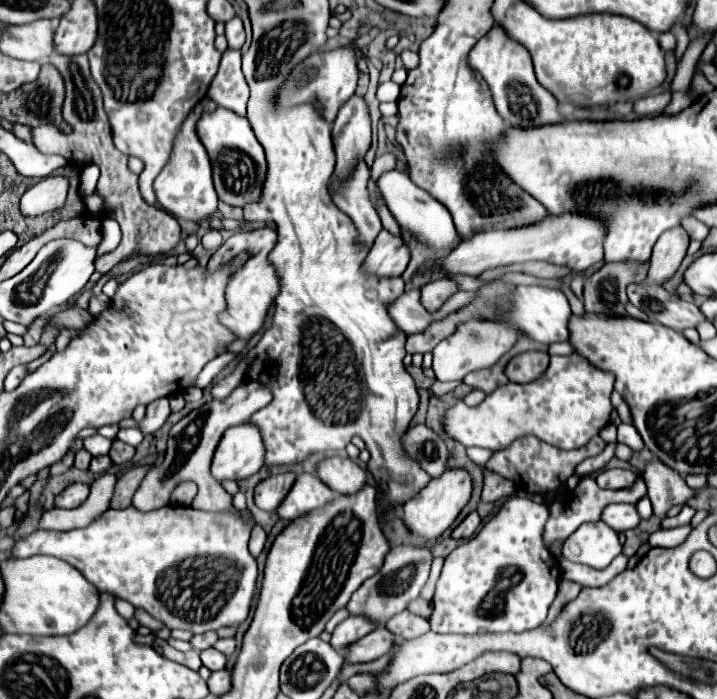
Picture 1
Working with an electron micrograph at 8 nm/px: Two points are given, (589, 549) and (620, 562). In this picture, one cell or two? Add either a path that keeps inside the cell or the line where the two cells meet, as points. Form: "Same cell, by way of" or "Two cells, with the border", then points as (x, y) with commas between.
Two cells, with the border (560, 559), (589, 565), (594, 569), (600, 570), (608, 567), (616, 557), (623, 554)

